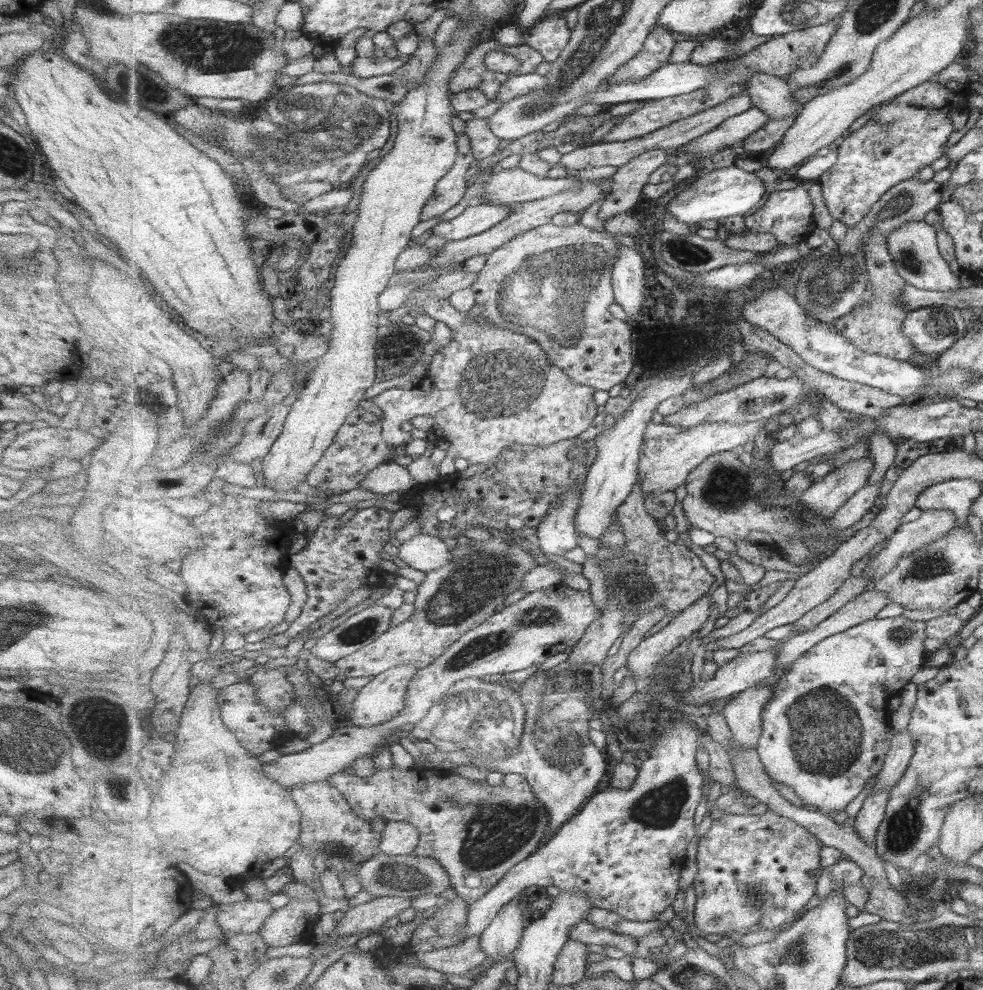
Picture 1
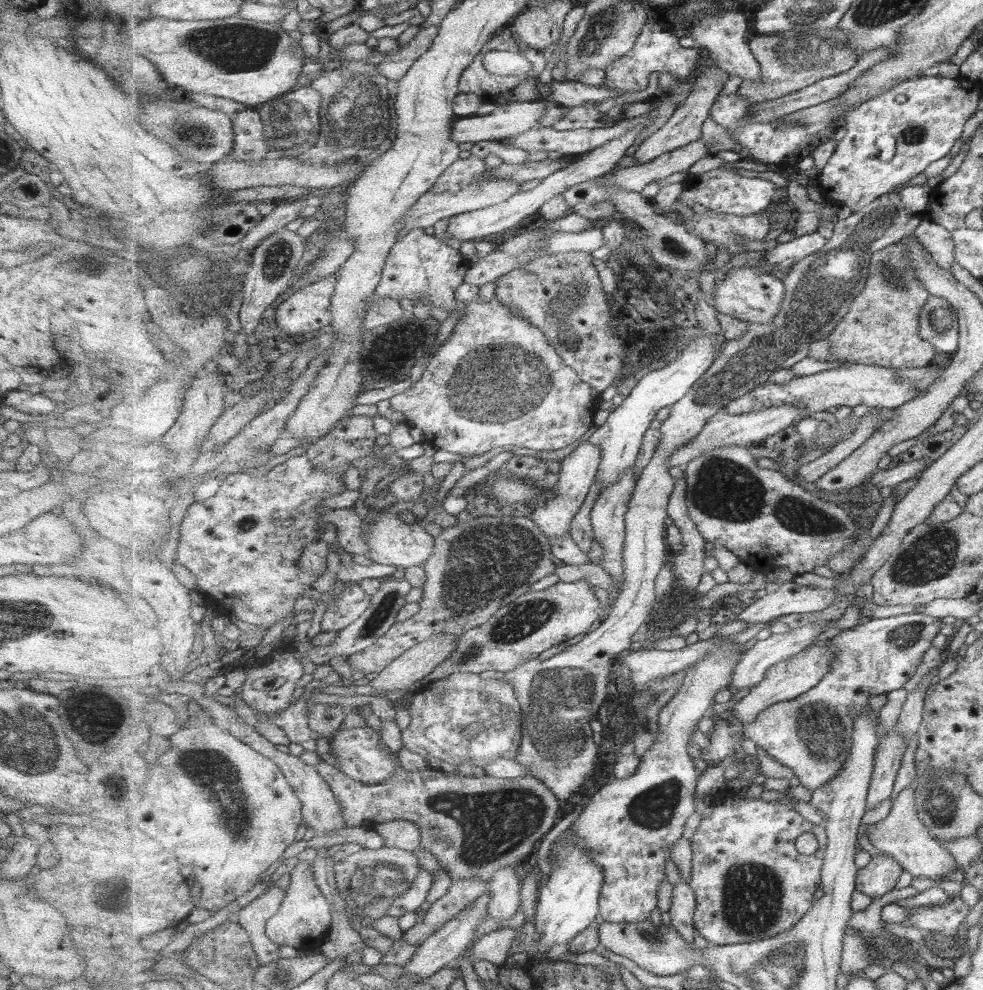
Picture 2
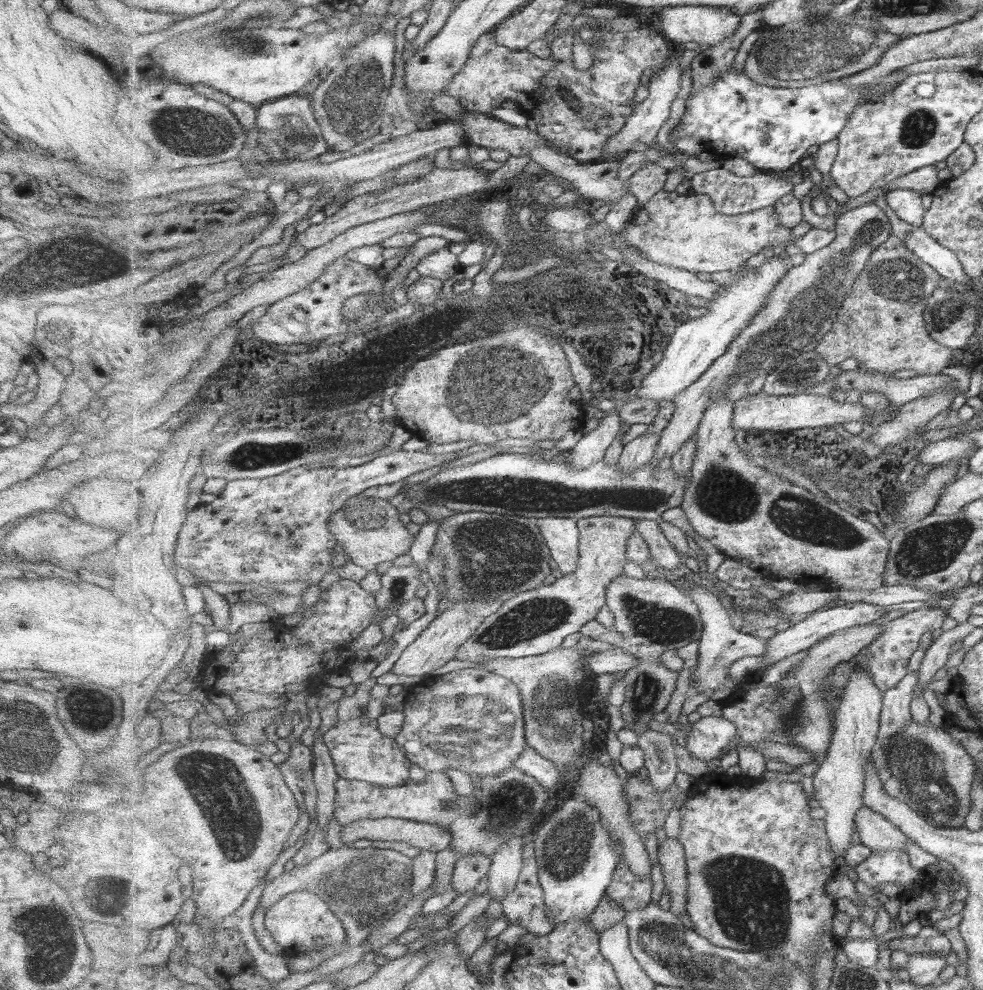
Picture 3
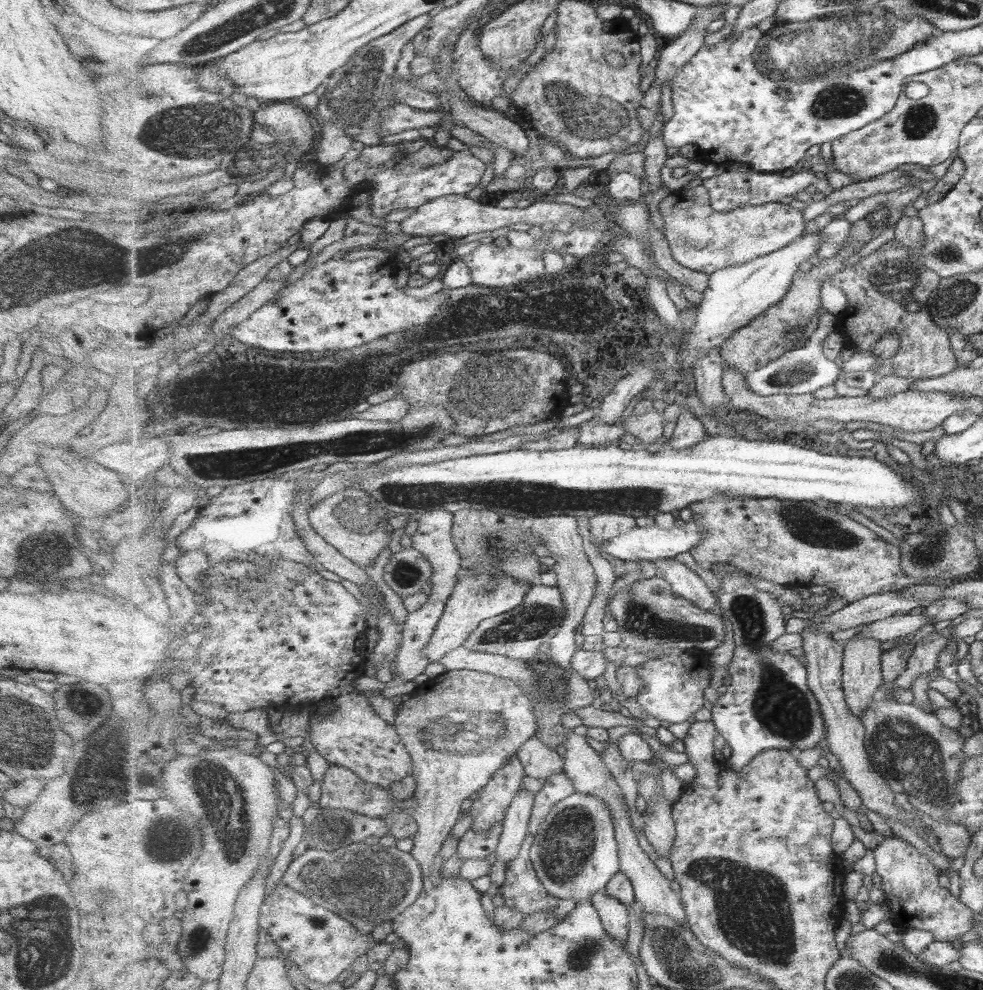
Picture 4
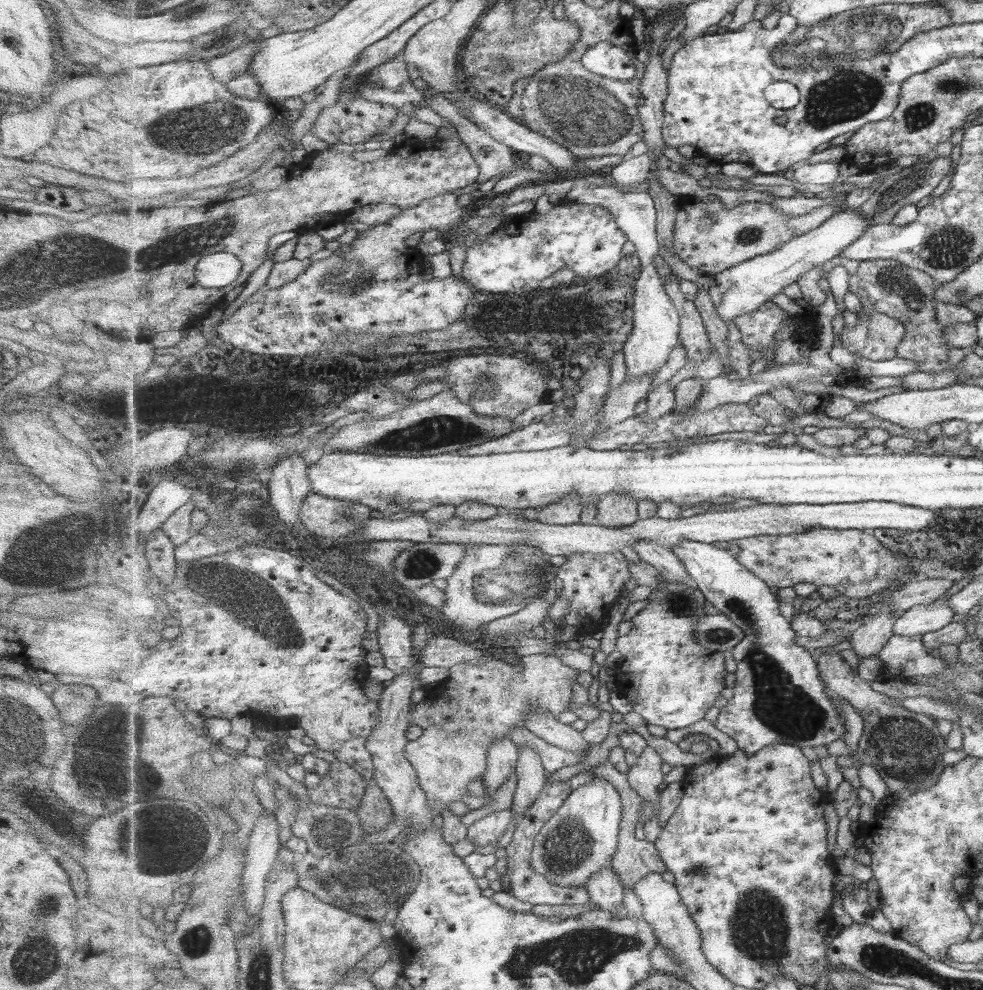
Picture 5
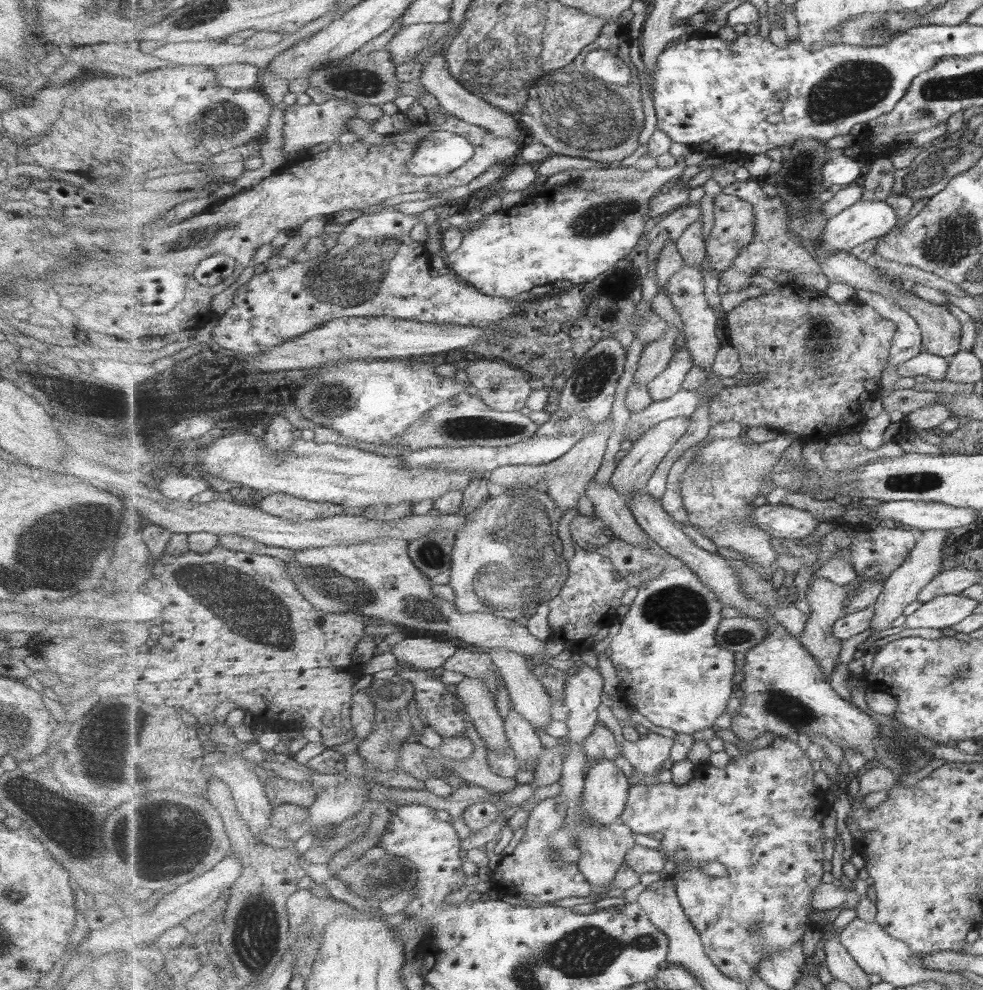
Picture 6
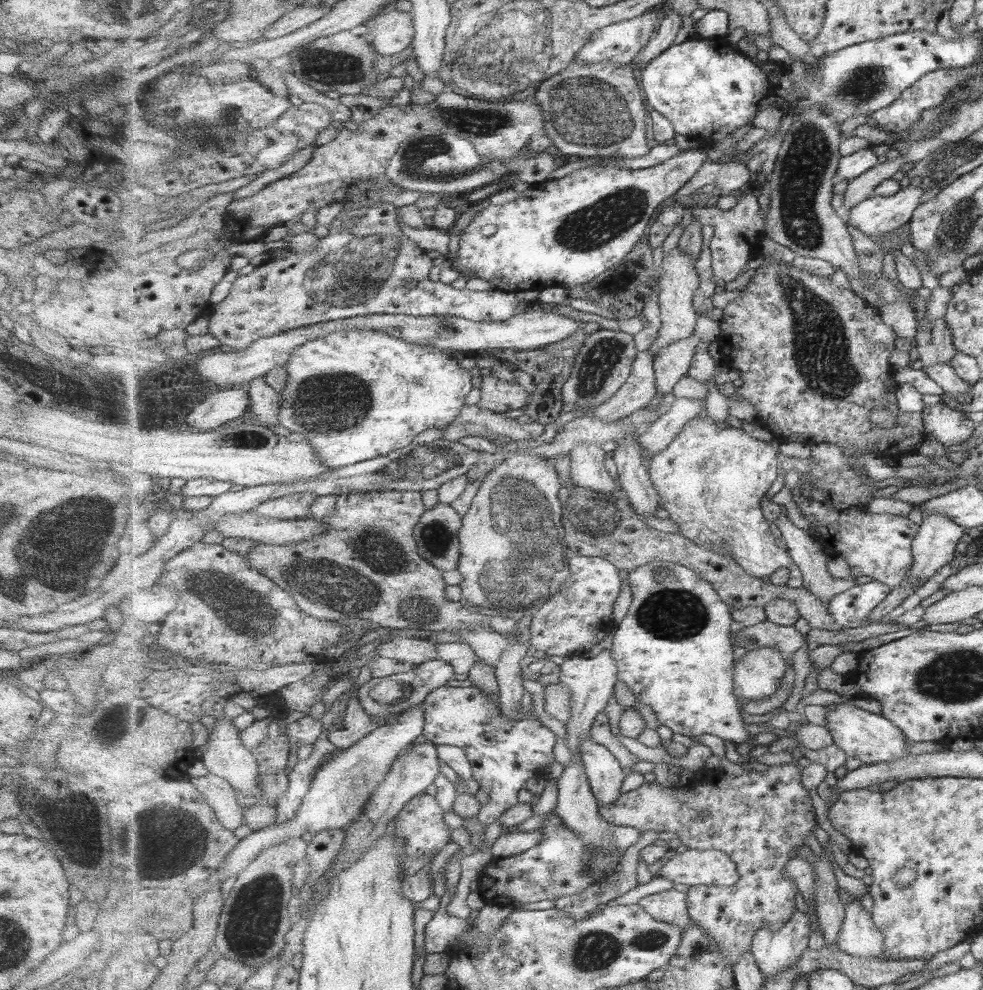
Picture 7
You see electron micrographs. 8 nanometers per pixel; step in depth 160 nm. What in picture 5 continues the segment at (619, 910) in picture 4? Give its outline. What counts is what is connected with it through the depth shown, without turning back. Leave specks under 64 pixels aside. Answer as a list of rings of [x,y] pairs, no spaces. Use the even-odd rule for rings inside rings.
[[[612,864],[593,875],[586,888],[591,895],[590,902],[594,902],[598,908],[610,912],[614,917],[621,917],[618,906],[625,900],[627,890]]]

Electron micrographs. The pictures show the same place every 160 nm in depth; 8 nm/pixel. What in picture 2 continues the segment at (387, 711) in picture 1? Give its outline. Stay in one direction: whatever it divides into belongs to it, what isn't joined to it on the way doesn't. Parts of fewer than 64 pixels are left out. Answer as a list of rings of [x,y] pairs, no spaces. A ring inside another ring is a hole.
[[[438,635],[429,641],[413,646],[385,668],[369,684],[377,691],[376,696],[385,696],[387,691],[404,690],[424,679],[454,655],[461,637]]]

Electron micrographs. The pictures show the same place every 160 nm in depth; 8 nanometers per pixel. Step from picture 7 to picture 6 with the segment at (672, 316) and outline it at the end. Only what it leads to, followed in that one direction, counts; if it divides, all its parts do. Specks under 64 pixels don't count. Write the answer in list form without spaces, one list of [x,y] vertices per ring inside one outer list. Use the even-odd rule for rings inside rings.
[[[670,325],[664,336],[643,348],[633,377],[634,382],[648,385],[669,368],[674,357],[673,346],[677,336],[679,336],[679,330],[674,325]]]

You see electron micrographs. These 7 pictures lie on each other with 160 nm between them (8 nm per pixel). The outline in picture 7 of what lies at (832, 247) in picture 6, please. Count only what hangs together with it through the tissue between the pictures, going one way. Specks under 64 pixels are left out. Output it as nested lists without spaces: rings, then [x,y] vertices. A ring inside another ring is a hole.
[[[904,181],[901,192],[895,196],[874,196],[861,202],[851,210],[848,226],[858,228],[873,238],[901,228],[913,221],[914,213],[921,206],[921,195],[929,188],[928,183],[923,181],[913,188]]]

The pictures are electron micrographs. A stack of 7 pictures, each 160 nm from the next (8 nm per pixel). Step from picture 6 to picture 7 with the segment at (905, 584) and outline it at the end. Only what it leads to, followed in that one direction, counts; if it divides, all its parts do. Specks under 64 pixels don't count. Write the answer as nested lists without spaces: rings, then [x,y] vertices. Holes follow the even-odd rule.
[[[932,512],[926,518],[923,518],[920,524],[920,531],[917,533],[916,539],[912,542],[915,563],[907,571],[903,583],[918,582],[918,580],[924,580],[926,583],[930,578],[933,578],[946,564],[952,562],[956,555],[957,545],[965,533],[965,528],[953,522],[948,516]]]

